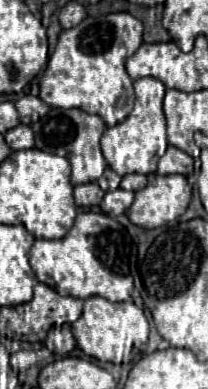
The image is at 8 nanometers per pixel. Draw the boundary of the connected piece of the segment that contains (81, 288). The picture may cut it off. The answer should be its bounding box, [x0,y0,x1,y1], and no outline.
[29,212,137,302]

